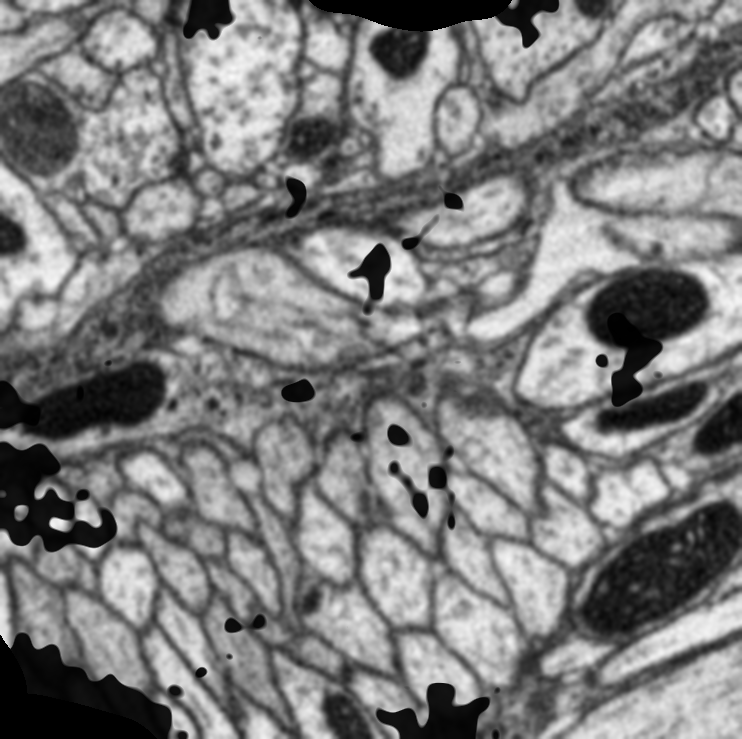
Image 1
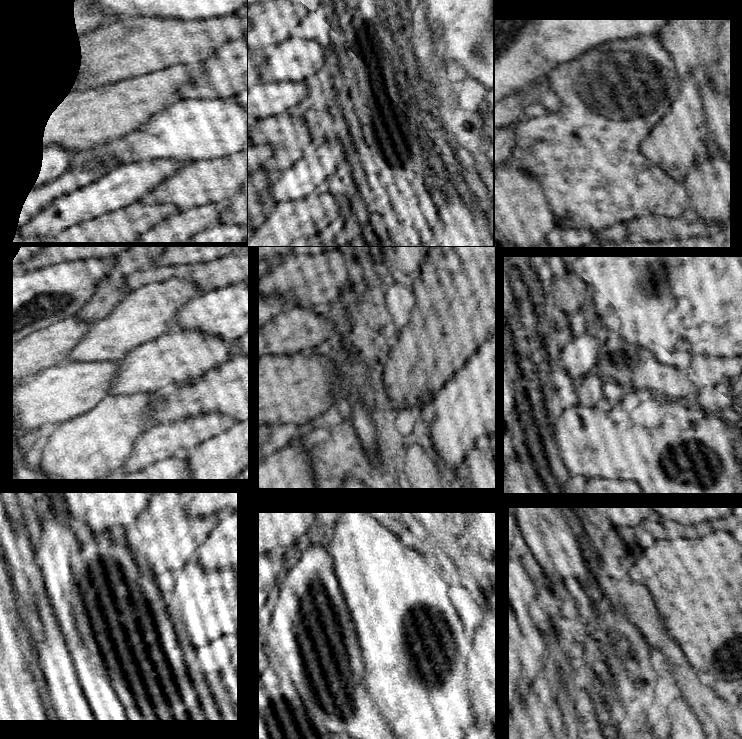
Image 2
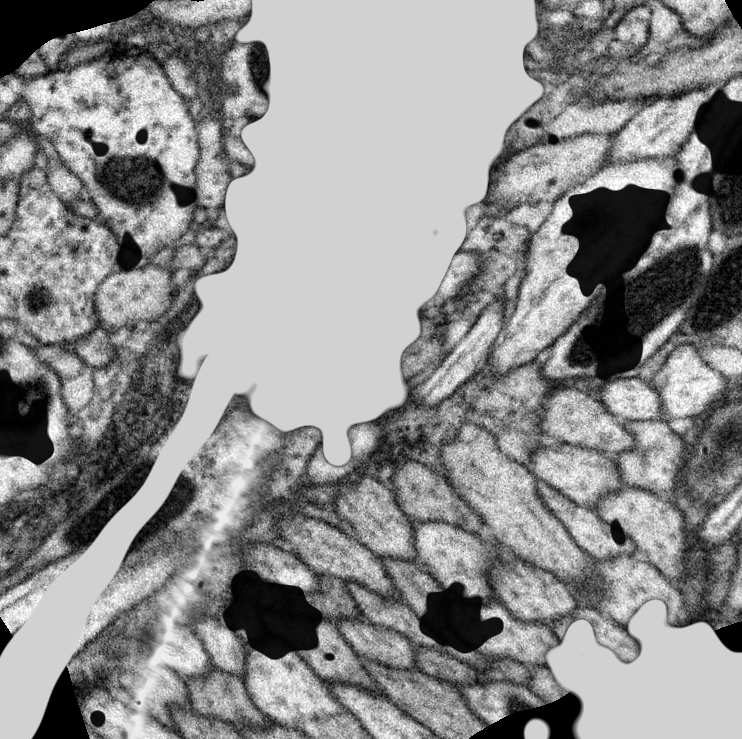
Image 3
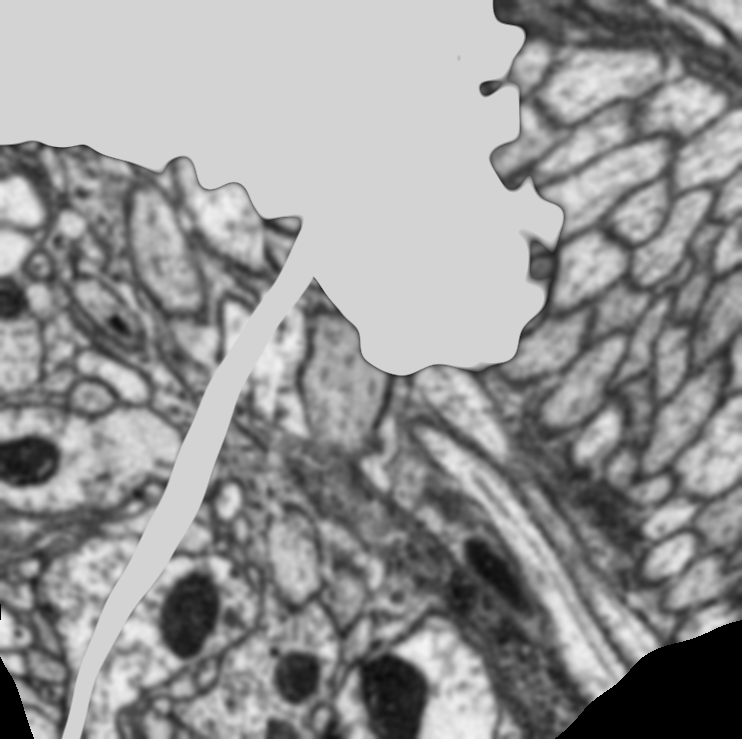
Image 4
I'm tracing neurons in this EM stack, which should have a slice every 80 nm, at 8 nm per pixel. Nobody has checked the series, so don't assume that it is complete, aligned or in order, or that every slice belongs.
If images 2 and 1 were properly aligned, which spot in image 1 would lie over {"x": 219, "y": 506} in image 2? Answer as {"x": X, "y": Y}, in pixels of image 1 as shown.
{"x": 549, "y": 499}

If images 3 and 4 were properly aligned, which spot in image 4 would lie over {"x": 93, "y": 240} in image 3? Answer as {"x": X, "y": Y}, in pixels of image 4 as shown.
{"x": 243, "y": 662}

